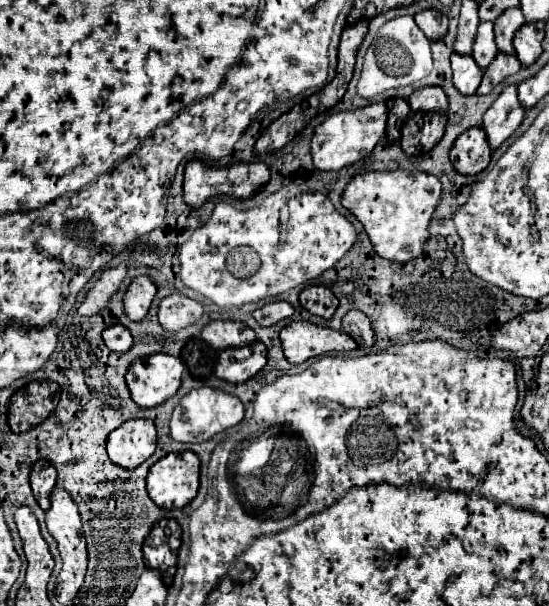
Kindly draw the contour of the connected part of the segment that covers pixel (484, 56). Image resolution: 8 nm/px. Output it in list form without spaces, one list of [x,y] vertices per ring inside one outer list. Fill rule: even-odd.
[[[482,21],[478,25],[478,35],[474,41],[474,51],[472,57],[478,63],[480,69],[486,69],[490,65],[490,61],[498,55],[498,47],[494,43],[494,29],[490,21]]]

